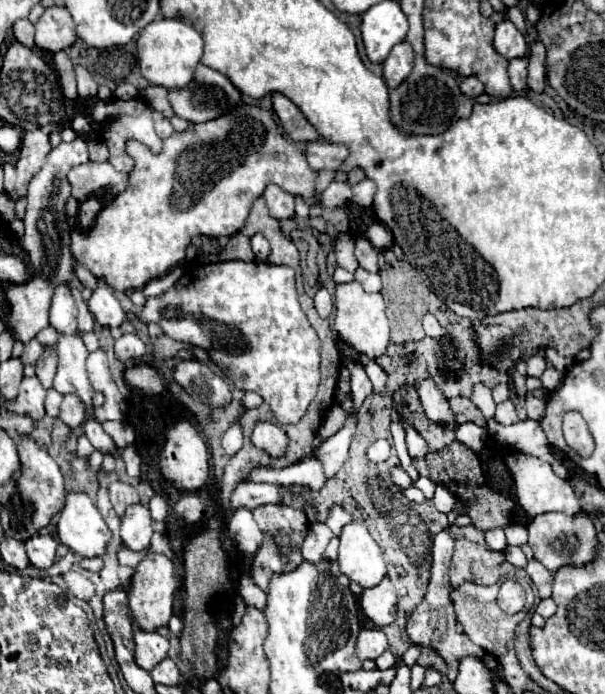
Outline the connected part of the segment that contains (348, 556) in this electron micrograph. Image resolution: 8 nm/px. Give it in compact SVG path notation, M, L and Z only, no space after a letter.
M347 523L339 535L339 567L363 589L375 587L385 577L385 561L379 545L361 523Z

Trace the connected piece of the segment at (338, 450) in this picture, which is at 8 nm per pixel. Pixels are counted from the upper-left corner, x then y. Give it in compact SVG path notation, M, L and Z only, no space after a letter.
M353 393L347 395L347 399L345 399L345 403L341 403L341 407L347 413L343 427L333 437L323 441L319 445L319 449L313 449L309 455L299 459L299 461L311 459L311 457L319 459L323 463L327 477L333 477L339 471L339 467L343 465L343 461L347 459L347 449L349 449L349 443L351 443L351 437L353 437L355 425L357 425L357 417L355 417L355 409L353 409Z

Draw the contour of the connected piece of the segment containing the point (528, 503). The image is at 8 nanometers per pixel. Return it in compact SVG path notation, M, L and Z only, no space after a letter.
M519 451L509 453L505 457L505 463L511 469L513 479L515 479L517 501L519 501L519 505L525 509L525 513L529 517L535 517L535 515L541 515L541 513L547 513L547 511L561 511L561 513L579 513L581 511L581 503L579 503L573 487L569 485L569 481L559 479L553 473L549 463L545 463L545 461L537 459L537 457L519 453Z

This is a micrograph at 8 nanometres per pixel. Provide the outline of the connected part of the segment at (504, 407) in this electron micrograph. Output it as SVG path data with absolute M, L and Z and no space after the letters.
M503 401L503 403L497 403L497 411L495 411L495 421L503 423L503 425L511 425L511 423L517 423L517 411L515 411L515 405L511 401Z

